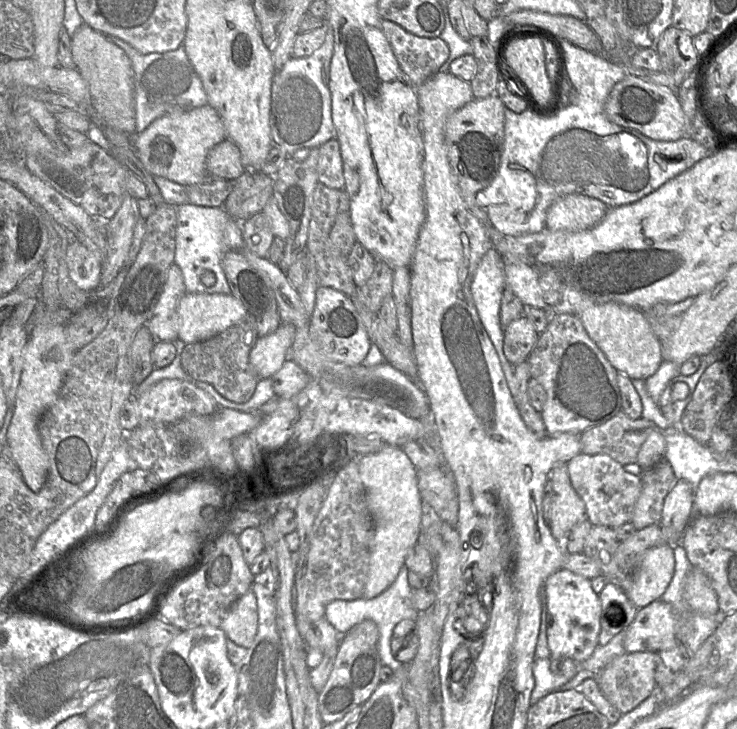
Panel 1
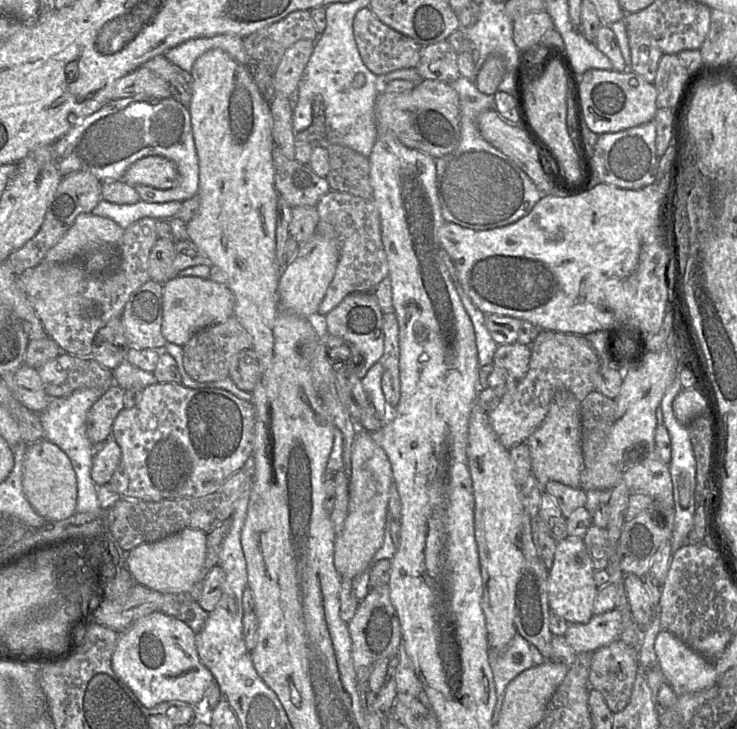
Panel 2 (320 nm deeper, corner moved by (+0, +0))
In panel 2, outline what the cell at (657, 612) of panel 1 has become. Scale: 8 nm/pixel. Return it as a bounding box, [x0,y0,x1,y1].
[564,609,622,654]

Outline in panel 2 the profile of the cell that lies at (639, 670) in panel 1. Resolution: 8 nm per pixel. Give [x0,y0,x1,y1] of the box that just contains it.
[589,640,639,713]

